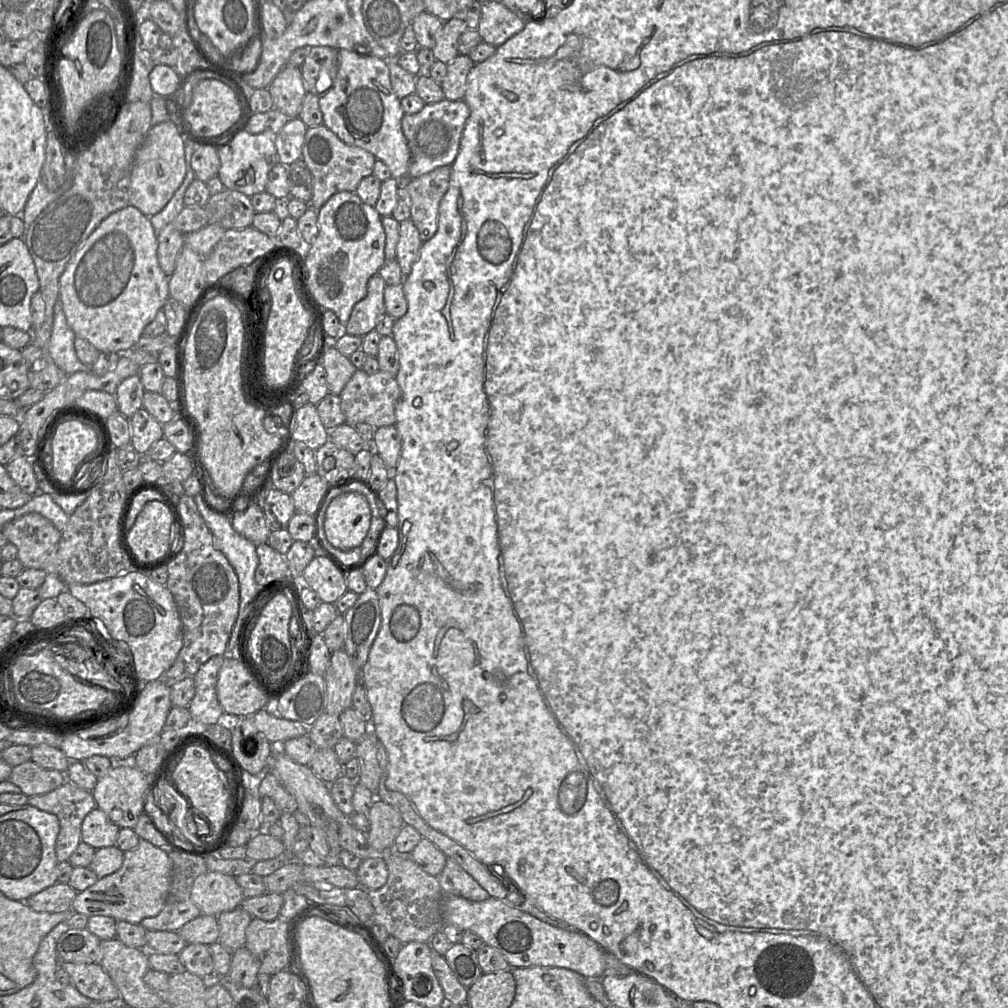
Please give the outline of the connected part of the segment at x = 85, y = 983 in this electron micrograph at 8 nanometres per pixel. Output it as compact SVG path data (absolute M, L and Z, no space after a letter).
M59 961L72 978L73 985L84 996L95 1001L107 1002L120 998L120 992L99 962L73 963Z

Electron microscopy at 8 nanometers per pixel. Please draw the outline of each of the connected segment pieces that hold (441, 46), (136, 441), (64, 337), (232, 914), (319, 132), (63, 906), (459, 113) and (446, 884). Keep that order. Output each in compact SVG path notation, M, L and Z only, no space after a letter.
M463 15L445 21L437 32L435 46L431 49L435 59L445 64L452 62L459 55L458 40L466 30L468 25Z
M143 407L137 410L129 420L130 443L140 455L147 455L151 447L164 437L163 425Z
M58 301L54 307L54 320L47 351L56 365L66 374L89 372L91 366L82 363L75 351L75 333L68 325L64 310Z
M241 906L217 916L219 926L218 941L232 954L246 945L246 929L252 917Z
M325 125L308 127L302 146L302 159L312 174L313 196L308 207L320 209L335 193L355 192L364 177L373 174L376 158L370 152L344 143Z
M56 883L29 897L25 902L36 912L69 912L72 911L77 893L68 883Z
M446 98L425 104L417 113L404 114L401 127L410 150L408 178L417 178L440 166L452 165L468 118L469 107L464 100L452 101Z
M447 858L444 869L436 877L444 894L452 894L476 902L490 897L489 893L451 858Z

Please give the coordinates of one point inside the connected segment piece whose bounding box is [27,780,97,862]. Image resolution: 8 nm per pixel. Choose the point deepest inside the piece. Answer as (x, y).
(71, 804)

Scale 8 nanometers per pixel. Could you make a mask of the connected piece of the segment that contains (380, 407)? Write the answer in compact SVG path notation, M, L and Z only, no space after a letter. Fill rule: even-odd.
M357 369L339 394L345 423L354 427L357 423L367 423L373 428L395 424L395 407L400 399L400 388L396 375L378 370L367 374Z

